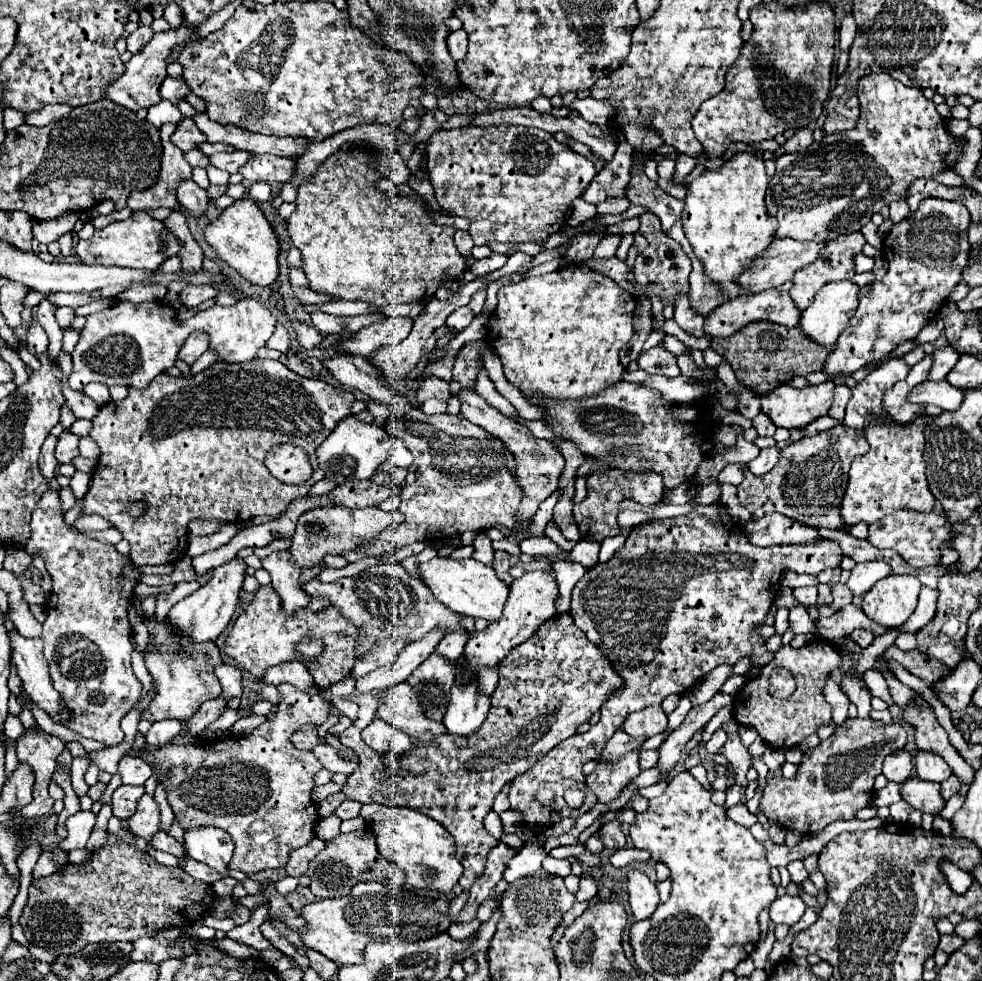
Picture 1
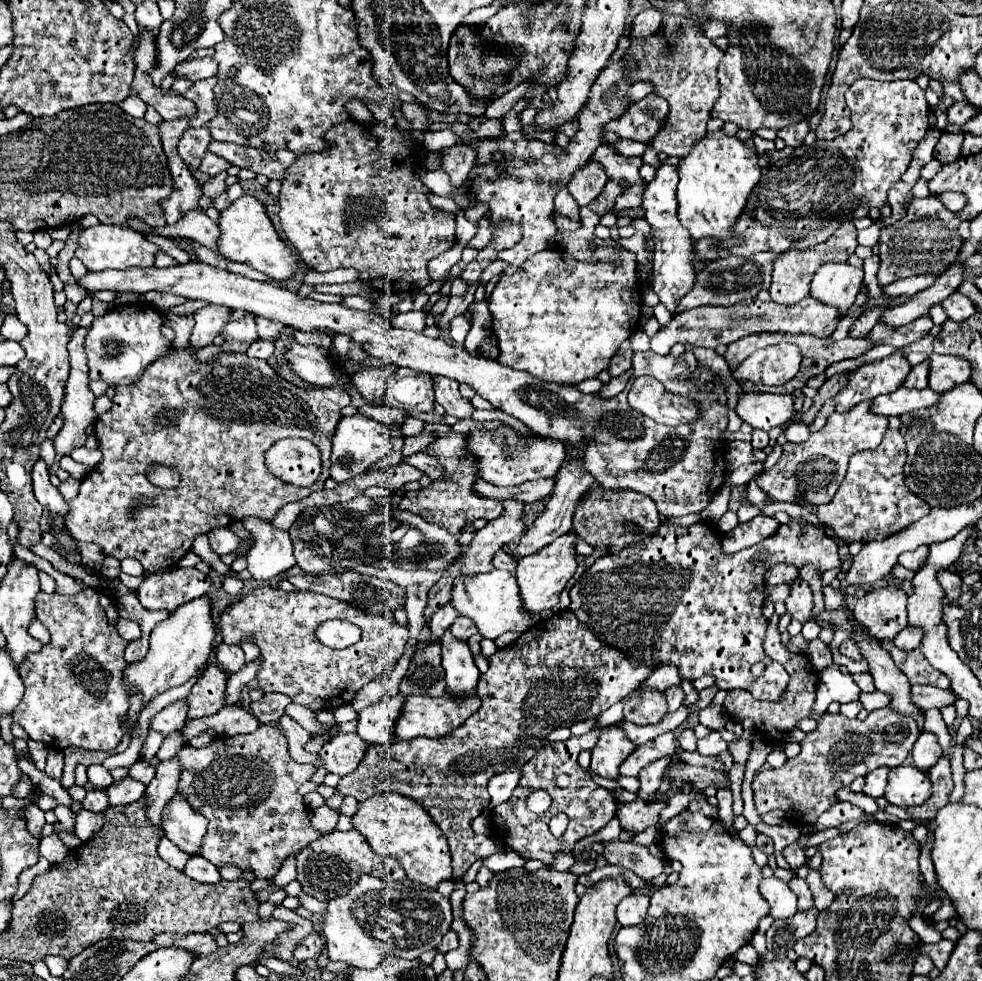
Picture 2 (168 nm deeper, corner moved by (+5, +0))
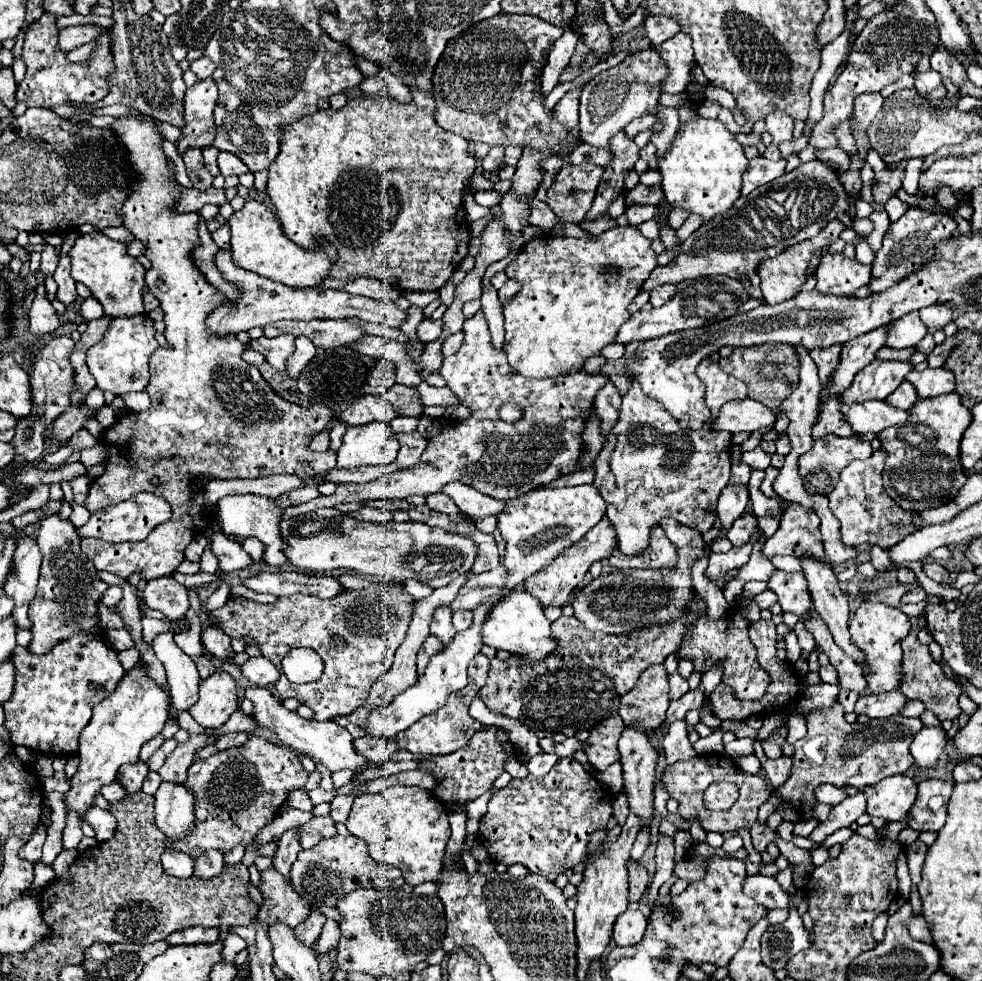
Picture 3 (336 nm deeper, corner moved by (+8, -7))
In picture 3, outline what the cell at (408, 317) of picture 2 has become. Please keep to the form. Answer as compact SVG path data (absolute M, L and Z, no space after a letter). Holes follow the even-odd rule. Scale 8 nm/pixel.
M422 320L416 328L416 336L422 340L422 342L430 342L430 340L436 340L440 336L440 320L432 322L432 320Z

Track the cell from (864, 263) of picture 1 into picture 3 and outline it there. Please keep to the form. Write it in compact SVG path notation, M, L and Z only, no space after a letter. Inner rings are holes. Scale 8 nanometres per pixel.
M866 242L856 244L856 260L860 260L860 264L872 264L874 252L870 250L870 246Z

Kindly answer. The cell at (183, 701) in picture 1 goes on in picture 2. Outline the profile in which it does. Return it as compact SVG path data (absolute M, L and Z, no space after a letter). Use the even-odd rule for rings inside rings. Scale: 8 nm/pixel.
M215 665L207 667L201 679L189 693L189 717L209 717L227 705L225 689L227 689L227 673L217 669Z

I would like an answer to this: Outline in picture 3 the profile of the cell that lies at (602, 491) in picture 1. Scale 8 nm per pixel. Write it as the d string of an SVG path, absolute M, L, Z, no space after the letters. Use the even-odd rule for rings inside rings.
M656 526L650 532L648 548L640 552L640 556L624 556L620 548L616 548L608 562L614 568L672 568L676 564L676 550L662 532L662 528Z

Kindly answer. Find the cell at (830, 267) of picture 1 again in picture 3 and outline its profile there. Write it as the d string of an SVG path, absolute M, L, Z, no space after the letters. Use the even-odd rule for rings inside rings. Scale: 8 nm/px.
M832 220L816 238L812 240L806 240L804 244L796 244L796 246L790 246L788 250L784 250L782 254L778 254L776 258L768 258L760 264L758 268L758 274L760 274L760 288L762 288L762 294L764 294L764 302L774 306L774 304L782 304L786 300L790 300L792 296L796 296L800 292L800 288L806 284L808 280L808 262L812 260L812 256L816 252L822 252L826 250L832 242L836 242L840 238L840 232L844 230L846 226L840 222L840 220Z

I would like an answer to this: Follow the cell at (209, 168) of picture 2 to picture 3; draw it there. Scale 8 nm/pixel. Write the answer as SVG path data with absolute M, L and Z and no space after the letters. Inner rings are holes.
M206 146L202 148L202 154L204 154L204 166L208 168L208 172L212 176L218 176L218 166L216 166L216 156L218 156L218 150L214 146Z

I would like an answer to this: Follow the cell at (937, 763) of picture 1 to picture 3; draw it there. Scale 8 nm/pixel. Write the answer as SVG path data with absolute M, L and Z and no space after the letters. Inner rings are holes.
M922 728L914 742L910 744L910 752L916 760L918 768L932 768L938 764L940 754L946 744L946 732L942 728Z

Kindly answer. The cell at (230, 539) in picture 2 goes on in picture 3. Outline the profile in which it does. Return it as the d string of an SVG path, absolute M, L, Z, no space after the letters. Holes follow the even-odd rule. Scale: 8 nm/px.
M220 530L212 534L210 546L212 546L214 556L216 556L218 562L220 562L220 570L222 570L222 572L234 572L234 570L246 568L246 566L252 562L252 558L244 552L242 544L230 540L230 538L228 538L224 532L220 532Z

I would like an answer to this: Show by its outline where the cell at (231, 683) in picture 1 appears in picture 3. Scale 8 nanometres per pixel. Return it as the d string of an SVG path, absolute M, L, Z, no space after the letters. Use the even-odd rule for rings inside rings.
M206 626L206 630L202 632L202 644L208 650L208 654L212 658L216 658L218 662L232 664L230 658L234 656L234 650L230 646L230 638L222 630L218 630L214 626Z

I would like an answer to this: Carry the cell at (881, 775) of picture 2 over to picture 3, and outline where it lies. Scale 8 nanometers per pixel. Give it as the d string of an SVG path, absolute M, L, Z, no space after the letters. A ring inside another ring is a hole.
M856 792L854 796L848 796L846 800L842 800L840 804L836 804L830 810L830 816L814 828L814 832L810 834L810 838L814 842L824 842L826 836L834 834L836 830L840 830L844 826L850 826L864 812L866 812L866 796L862 792Z

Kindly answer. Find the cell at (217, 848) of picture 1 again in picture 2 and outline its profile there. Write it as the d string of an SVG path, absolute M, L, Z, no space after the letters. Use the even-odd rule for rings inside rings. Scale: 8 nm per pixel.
M177 793L161 813L161 825L165 837L171 839L179 849L195 855L199 845L203 843L203 835L207 833L207 819L199 815L187 799Z

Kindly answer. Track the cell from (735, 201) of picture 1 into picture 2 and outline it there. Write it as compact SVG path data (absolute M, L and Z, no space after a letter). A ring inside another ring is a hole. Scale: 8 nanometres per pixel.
M719 129L715 133L707 133L693 145L691 153L681 159L677 175L677 217L683 227L689 229L691 237L715 237L719 245L737 245L739 237L731 235L731 227L735 225L735 217L739 217L743 211L751 189L761 177L757 153L745 147L745 143L735 135L727 135L723 129Z

